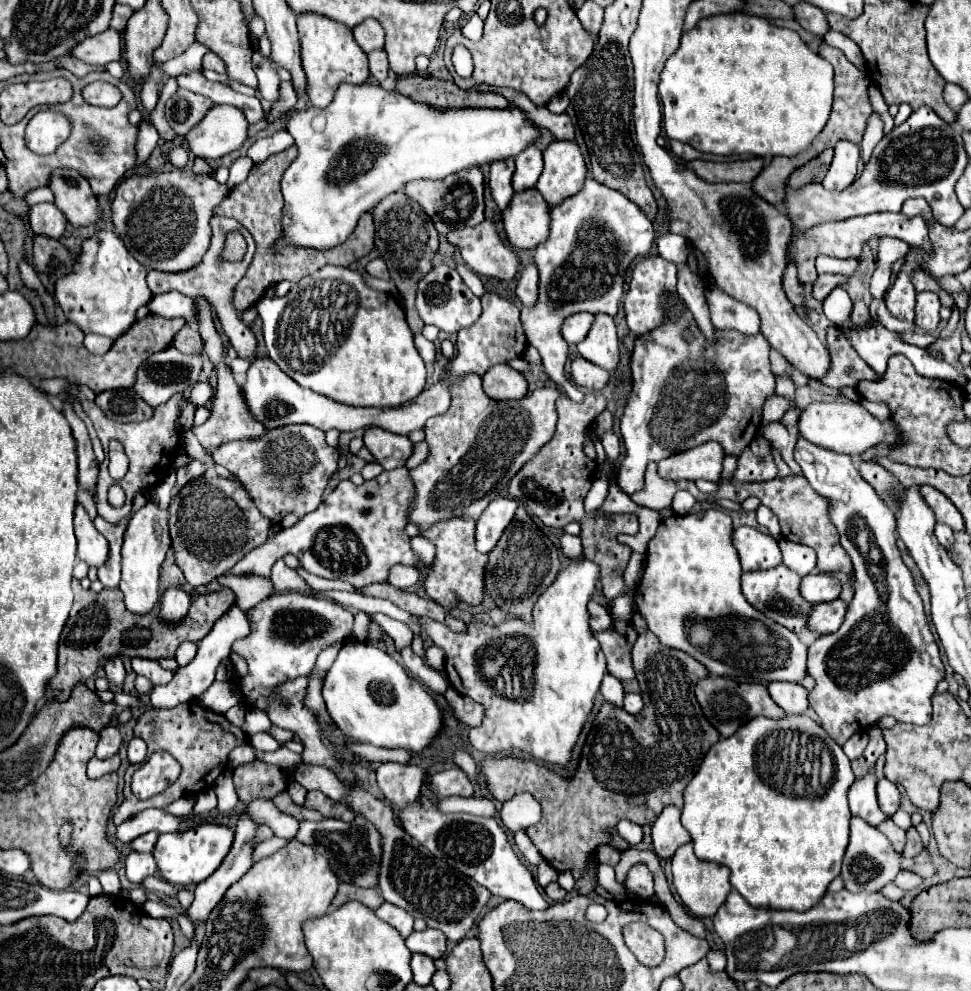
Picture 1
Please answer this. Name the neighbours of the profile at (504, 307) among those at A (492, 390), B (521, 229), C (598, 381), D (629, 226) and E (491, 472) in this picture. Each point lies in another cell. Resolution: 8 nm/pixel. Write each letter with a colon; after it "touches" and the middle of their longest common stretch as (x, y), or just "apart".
A: touches (494, 365)
B: apart
C: apart
D: touches (522, 326)
E: touches (467, 374)

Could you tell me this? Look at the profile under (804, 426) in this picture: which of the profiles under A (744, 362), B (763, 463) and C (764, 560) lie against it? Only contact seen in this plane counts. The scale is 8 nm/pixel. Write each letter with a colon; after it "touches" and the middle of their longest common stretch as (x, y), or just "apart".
A: apart
B: apart
C: apart

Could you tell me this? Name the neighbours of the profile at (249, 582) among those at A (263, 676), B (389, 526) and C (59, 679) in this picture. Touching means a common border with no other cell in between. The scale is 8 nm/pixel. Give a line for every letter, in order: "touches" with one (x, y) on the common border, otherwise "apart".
A: touches (260, 601)
B: touches (247, 575)
C: touches (231, 591)

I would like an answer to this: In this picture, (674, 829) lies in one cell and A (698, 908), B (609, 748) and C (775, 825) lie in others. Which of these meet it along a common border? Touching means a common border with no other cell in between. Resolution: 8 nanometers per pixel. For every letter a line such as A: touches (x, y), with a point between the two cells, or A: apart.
A: touches (679, 847)
B: touches (663, 810)
C: touches (684, 827)

